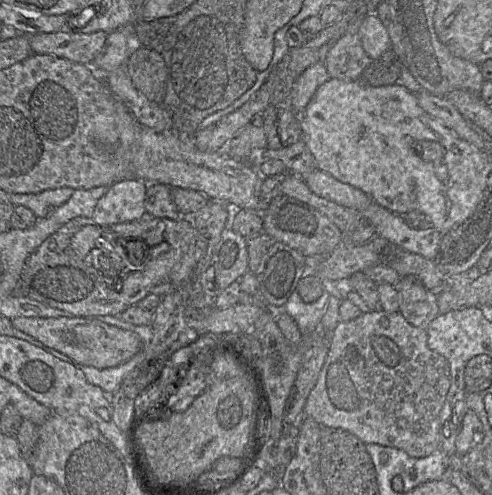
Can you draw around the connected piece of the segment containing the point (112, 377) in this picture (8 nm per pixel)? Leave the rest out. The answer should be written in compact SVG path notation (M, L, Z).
M144 350L138 351L130 360L110 368L98 369L92 366L82 365L73 360L74 367L81 370L87 381L98 386L105 394L111 395L122 381L145 359Z

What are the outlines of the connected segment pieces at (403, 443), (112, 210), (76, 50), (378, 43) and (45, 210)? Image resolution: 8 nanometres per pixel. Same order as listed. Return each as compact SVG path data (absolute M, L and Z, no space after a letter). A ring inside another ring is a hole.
M377 309L365 313L353 320L339 321L334 329L325 362L320 370L317 381L309 393L303 408L303 417L309 417L321 426L344 429L354 434L363 443L374 443L382 446L395 447L405 451L415 458L425 457L439 449L440 445L440 411L445 402L445 397L450 387L450 367L448 361L440 354L432 351L427 346L427 332L411 325L403 315L398 312L385 312Z
M125 179L113 183L95 206L94 224L106 227L141 219L146 216L145 194L144 180Z
M54 32L28 36L34 54L49 54L84 65L91 65L101 53L107 33Z
M375 13L363 19L359 27L359 38L364 51L372 60L391 48L388 32Z
M61 187L48 189L35 194L9 193L12 205L22 205L34 212L38 218L46 218L62 204L64 204L73 194L74 189Z

